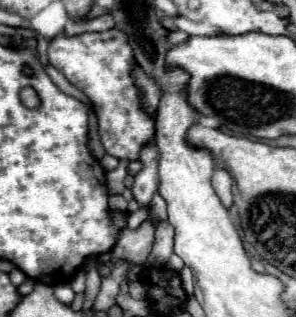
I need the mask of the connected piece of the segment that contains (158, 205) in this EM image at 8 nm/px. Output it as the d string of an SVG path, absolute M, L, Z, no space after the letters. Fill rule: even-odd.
M158 192L154 194L150 206L152 206L152 214L150 214L150 216L156 216L156 218L160 218L160 220L166 220L166 218L168 218L168 212L166 212L166 200L164 200Z

